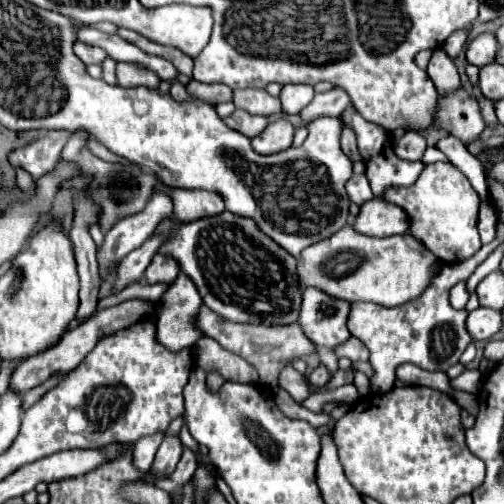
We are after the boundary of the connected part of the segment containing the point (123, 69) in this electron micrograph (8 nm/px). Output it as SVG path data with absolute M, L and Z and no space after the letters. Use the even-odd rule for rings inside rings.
M117 64L117 86L121 88L135 88L145 86L149 90L155 90L159 86L157 76L153 72L145 72L145 68L137 68L137 64Z

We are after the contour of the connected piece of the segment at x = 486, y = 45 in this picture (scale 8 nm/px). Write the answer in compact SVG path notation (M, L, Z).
M485 32L481 36L477 36L469 48L467 48L467 60L469 64L475 64L479 68L495 62L495 54L499 50L499 42L495 38L495 34L491 32Z

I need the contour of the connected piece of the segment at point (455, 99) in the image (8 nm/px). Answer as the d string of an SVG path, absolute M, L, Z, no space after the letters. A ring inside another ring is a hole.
M463 86L447 96L439 94L431 126L459 138L463 144L477 140L485 130L479 104Z

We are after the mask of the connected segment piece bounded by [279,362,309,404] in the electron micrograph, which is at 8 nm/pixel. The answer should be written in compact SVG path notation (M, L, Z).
M287 362L279 374L279 386L283 390L287 390L295 398L295 402L299 402L299 404L309 396L309 388L305 386L307 384L305 380L307 378L293 368L293 362Z

